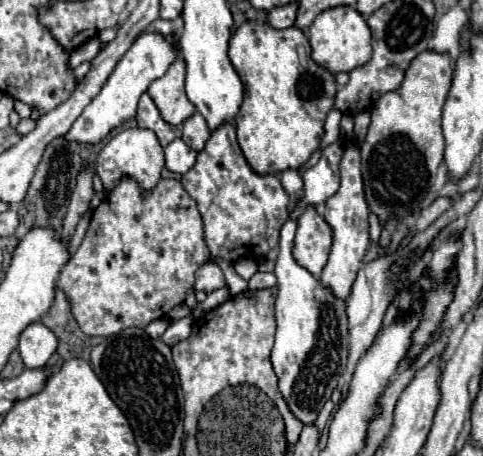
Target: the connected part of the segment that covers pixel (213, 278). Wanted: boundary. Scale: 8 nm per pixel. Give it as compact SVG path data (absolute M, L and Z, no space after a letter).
M207 262L195 272L195 290L211 292L211 290L217 290L221 286L225 286L225 276L217 264Z

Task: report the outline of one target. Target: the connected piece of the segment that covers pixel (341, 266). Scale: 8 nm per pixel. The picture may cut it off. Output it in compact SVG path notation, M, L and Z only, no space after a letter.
M347 142L345 154L339 164L341 172L341 186L339 190L325 202L325 220L333 228L333 246L329 254L329 262L321 272L321 284L325 288L333 288L333 296L341 296L341 300L347 300L351 296L351 286L355 282L355 276L363 264L363 256L369 248L369 206L365 204L365 192L363 192L363 178L361 178L361 156L359 148L353 142Z

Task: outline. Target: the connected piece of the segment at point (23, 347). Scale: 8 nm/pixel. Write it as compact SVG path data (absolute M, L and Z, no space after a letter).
M33 322L21 332L17 350L21 352L23 364L27 368L43 368L47 360L55 354L57 346L59 346L57 334L49 326Z

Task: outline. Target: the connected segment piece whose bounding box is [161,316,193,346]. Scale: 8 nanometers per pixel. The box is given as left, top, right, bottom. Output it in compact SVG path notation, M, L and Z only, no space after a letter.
M187 316L187 318L181 318L177 322L171 322L169 328L165 330L165 334L161 336L161 340L167 344L167 346L173 346L181 340L185 340L189 334L191 334L191 324L193 324L193 318Z

